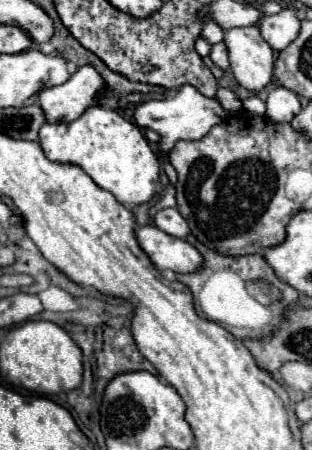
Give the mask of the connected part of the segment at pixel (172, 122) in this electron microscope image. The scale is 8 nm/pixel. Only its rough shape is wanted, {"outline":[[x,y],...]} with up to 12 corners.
{"outline":[[192,85],[136,107],[142,129],[160,133],[170,151],[198,141],[230,117],[216,97]]}

